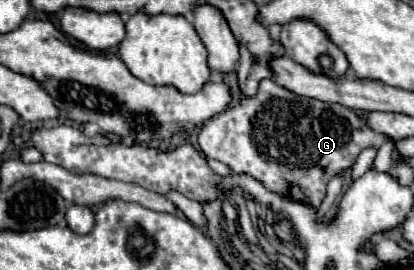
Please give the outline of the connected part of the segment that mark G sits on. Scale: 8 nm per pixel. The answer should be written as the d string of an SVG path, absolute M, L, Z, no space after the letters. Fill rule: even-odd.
M273 80L259 82L255 96L233 102L199 132L199 146L207 158L257 178L271 192L309 200L315 208L321 206L327 182L335 174L349 170L361 150L379 148L385 140L387 136L373 132L355 110L293 94Z

